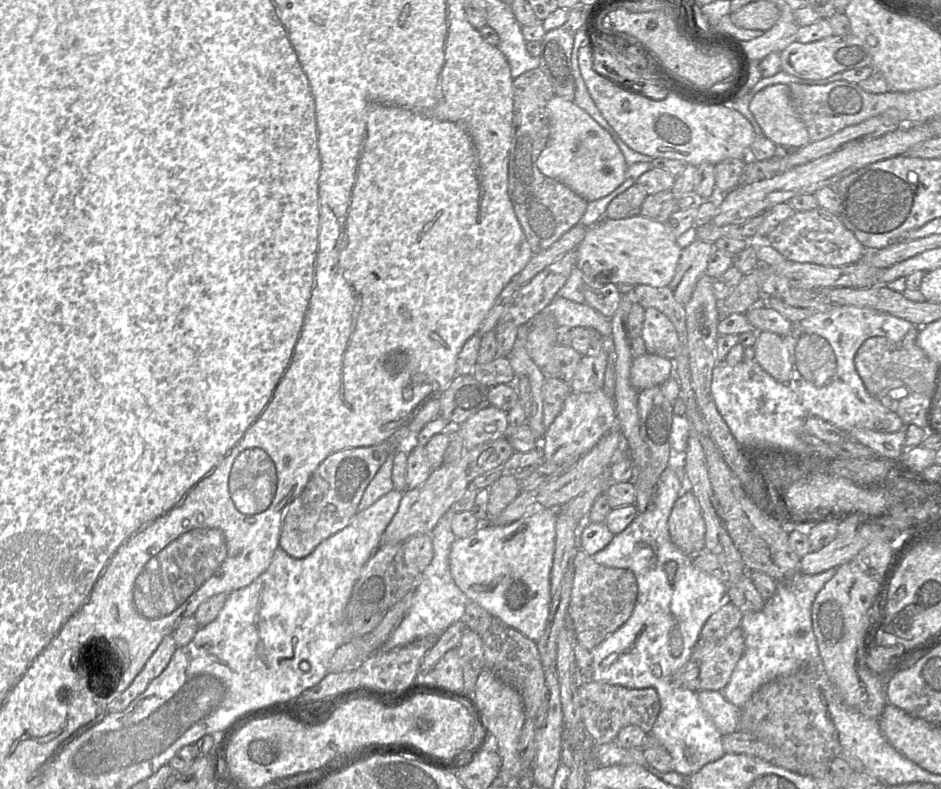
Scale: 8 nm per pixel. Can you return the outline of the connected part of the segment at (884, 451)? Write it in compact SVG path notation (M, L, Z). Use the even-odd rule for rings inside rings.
M906 427L892 432L876 432L865 428L853 428L851 436L862 445L872 449L876 455L883 458L900 459L906 438Z

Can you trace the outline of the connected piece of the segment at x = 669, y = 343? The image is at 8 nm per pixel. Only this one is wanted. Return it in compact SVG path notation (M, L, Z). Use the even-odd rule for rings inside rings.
M655 308L645 309L641 337L649 354L673 360L679 352L680 338L675 326Z

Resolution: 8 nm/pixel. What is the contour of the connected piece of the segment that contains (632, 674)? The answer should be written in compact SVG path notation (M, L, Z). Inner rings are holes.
M673 413L672 415L672 424L671 424L671 432L669 437L670 442L670 458L668 461L668 466L661 473L659 480L657 482L654 494L651 498L651 501L646 508L645 511L641 513L637 513L634 520L619 534L616 534L610 543L600 550L599 552L591 555L591 558L601 565L613 568L623 568L631 570L637 580L637 597L634 608L632 610L629 618L622 624L616 631L606 637L601 643L592 648L591 654L593 658L592 664L592 680L596 682L604 682L612 685L623 686L629 689L646 689L653 688L657 695L662 698L663 691L669 691L671 688L679 688L680 686L673 683L674 674L684 666L684 664L688 661L693 648L699 640L700 632L703 628L703 625L707 621L707 619L715 613L727 600L727 592L726 592L726 584L720 578L719 575L715 573L709 573L700 570L695 567L690 559L688 554L681 551L670 538L669 530L668 530L668 518L671 513L672 507L682 493L684 489L687 488L687 477L685 475L685 451L687 449L688 437L690 432L690 424L685 414L683 416L678 416Z

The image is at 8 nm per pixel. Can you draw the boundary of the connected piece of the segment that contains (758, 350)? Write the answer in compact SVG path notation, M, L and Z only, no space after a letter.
M769 331L756 332L755 361L776 381L788 384L792 365L783 337Z

